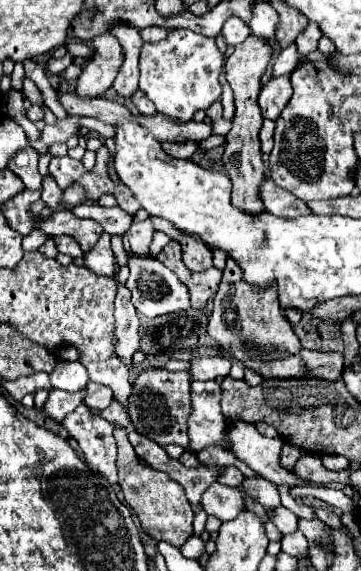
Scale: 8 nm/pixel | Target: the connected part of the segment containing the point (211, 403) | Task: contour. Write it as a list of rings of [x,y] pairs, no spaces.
[[[192,381],[192,413],[188,419],[188,433],[194,453],[208,445],[226,445],[226,421],[220,409],[220,385],[216,381]]]

